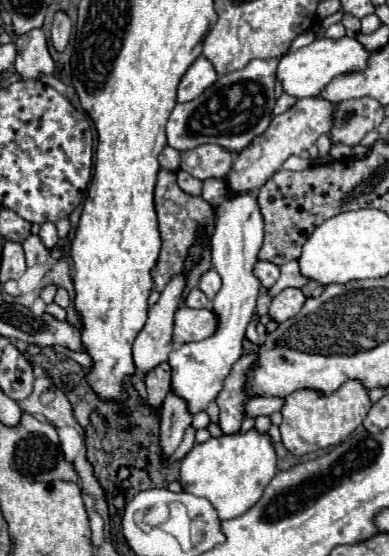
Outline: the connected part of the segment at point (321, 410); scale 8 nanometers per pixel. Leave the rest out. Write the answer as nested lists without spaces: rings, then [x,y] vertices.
[[[357,379],[343,383],[331,395],[323,395],[315,389],[299,389],[285,397],[283,405],[283,423],[279,425],[283,445],[293,455],[305,455],[317,449],[325,449],[331,445],[339,445],[345,437],[349,437],[367,417],[369,409],[373,407],[369,399],[369,391]]]

